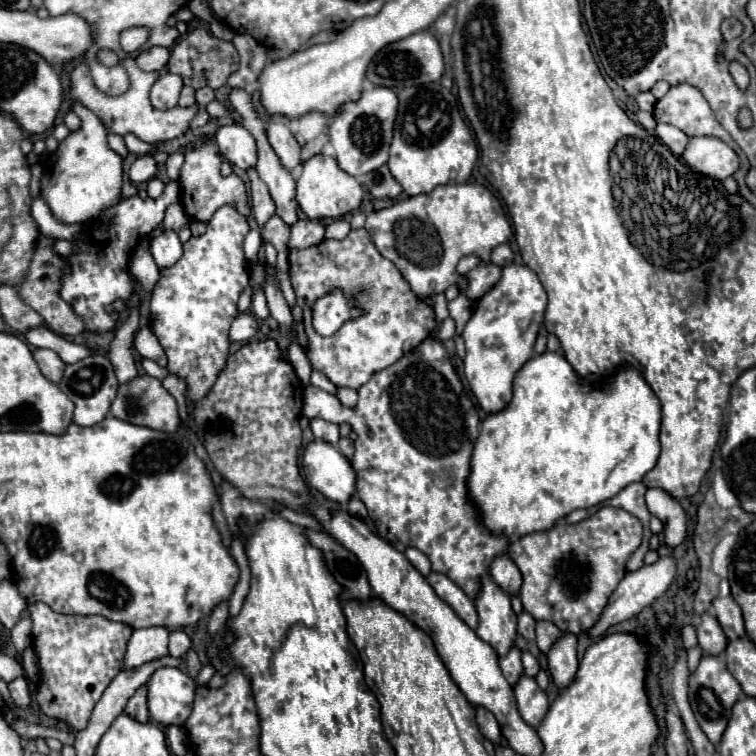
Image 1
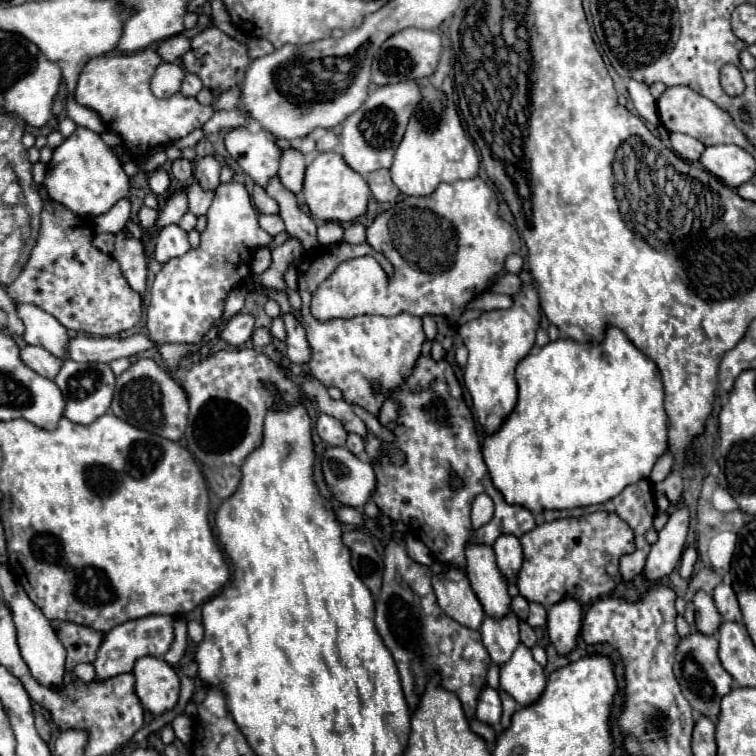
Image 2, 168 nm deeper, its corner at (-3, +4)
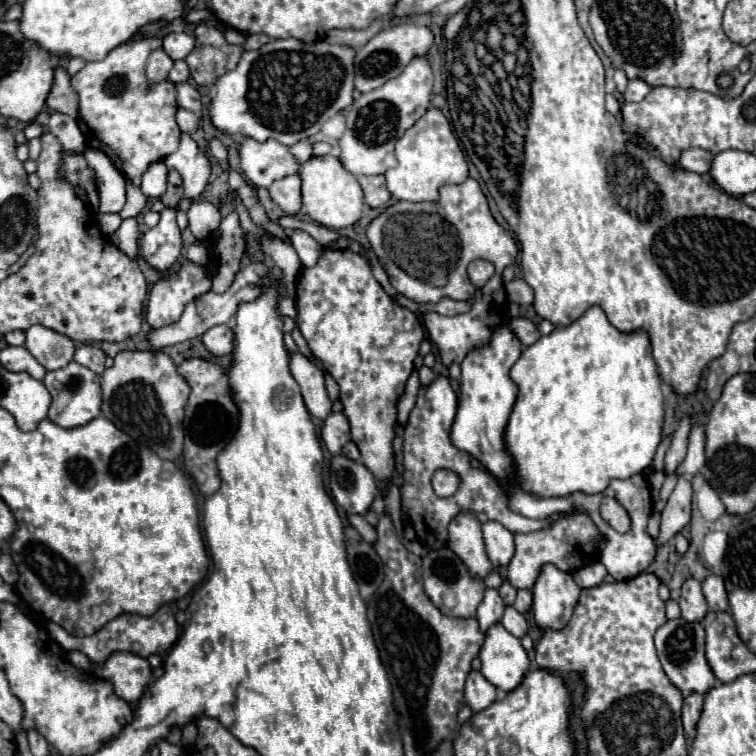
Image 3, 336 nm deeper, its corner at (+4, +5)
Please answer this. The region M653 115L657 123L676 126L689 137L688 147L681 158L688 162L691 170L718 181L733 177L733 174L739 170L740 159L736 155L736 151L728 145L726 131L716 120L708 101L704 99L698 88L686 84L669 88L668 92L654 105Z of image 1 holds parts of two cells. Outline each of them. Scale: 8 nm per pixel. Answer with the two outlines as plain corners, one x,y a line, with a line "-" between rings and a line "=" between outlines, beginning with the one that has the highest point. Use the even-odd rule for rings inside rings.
680,84
669,88
668,92
660,100
657,100
656,105
654,105
653,115
657,123
676,126
689,138
708,136
728,142
726,131
716,120
708,101
704,99
702,92
694,86
=
708,136
689,138
688,147
681,158
688,162
691,170
718,181
733,177
740,166
736,151
727,142

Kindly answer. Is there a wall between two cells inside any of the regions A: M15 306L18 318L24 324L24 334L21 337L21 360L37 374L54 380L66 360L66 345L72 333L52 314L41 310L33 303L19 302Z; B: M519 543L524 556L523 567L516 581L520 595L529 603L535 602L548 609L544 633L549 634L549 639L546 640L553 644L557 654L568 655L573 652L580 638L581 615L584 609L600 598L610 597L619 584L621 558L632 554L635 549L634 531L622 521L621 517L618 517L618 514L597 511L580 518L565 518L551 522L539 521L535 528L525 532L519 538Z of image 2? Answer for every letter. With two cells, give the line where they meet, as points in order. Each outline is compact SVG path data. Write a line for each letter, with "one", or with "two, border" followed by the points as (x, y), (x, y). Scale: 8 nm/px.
A: two, border (22, 342), (42, 345), (63, 360)
B: two, border (548, 609), (554, 603), (567, 596), (572, 597), (583, 609)

